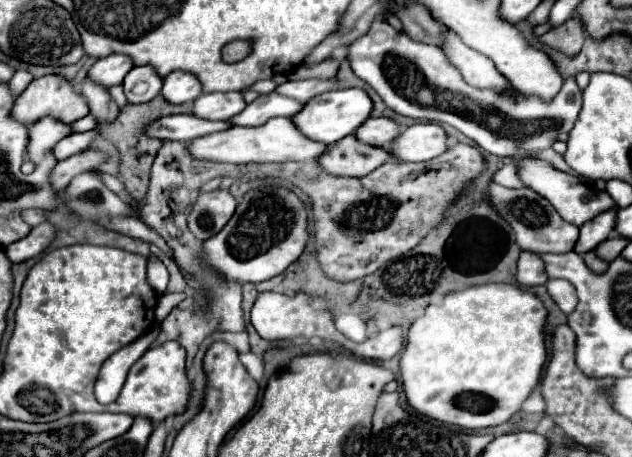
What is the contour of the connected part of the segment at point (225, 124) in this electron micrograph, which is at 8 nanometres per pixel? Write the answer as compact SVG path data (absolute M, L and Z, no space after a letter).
M170 115L162 117L156 125L148 127L148 133L158 139L172 139L172 141L192 141L210 133L226 131L230 129L230 121L210 121L210 119L200 119L196 115Z

